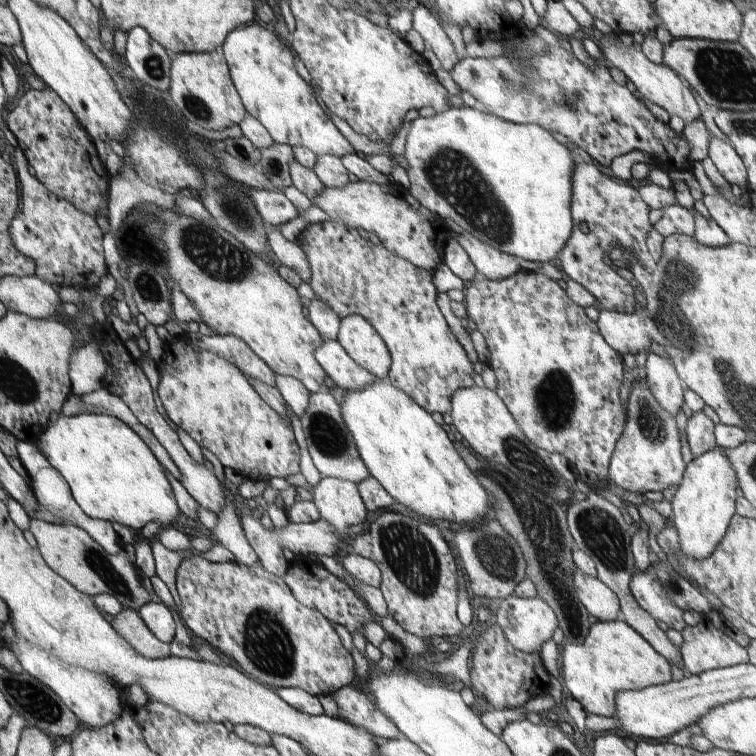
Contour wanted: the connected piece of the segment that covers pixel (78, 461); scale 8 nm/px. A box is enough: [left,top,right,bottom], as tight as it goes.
[38,413,181,530]

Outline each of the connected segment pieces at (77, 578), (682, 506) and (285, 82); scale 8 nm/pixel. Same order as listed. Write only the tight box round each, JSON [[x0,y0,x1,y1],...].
[[30,518,154,611],[672,447,738,559],[221,22,356,158]]

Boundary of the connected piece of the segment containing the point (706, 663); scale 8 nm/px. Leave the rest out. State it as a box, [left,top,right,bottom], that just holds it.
[680,624,749,675]

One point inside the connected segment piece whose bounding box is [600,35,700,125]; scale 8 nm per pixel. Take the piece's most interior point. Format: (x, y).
(660, 84)

